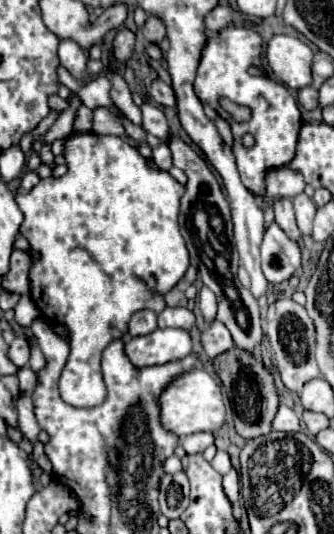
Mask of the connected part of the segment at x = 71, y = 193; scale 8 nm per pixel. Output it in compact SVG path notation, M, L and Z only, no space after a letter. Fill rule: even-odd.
M94 132L70 134L66 138L66 144L64 144L64 160L66 160L66 168L68 168L64 176L60 176L60 178L54 178L54 176L42 178L30 192L16 196L16 204L24 214L24 222L20 224L20 234L30 244L30 250L28 250L28 256L30 256L30 288L36 294L40 294L40 298L36 300L36 306L44 316L56 318L68 330L70 356L68 356L66 366L64 366L62 376L60 376L62 400L72 404L72 406L78 406L78 408L92 408L92 406L102 404L104 398L106 398L106 388L104 388L102 372L100 372L100 354L102 354L102 350L112 340L118 340L128 332L128 322L130 322L130 316L134 312L144 310L144 308L150 308L156 314L162 312L166 308L164 294L168 290L172 290L188 270L188 250L186 250L186 244L184 244L184 240L180 236L180 228L178 228L178 208L180 208L180 198L184 194L184 186L178 184L166 170L152 168L152 160L142 158L140 152L132 144L124 142L124 138L120 138L120 136L98 136Z

